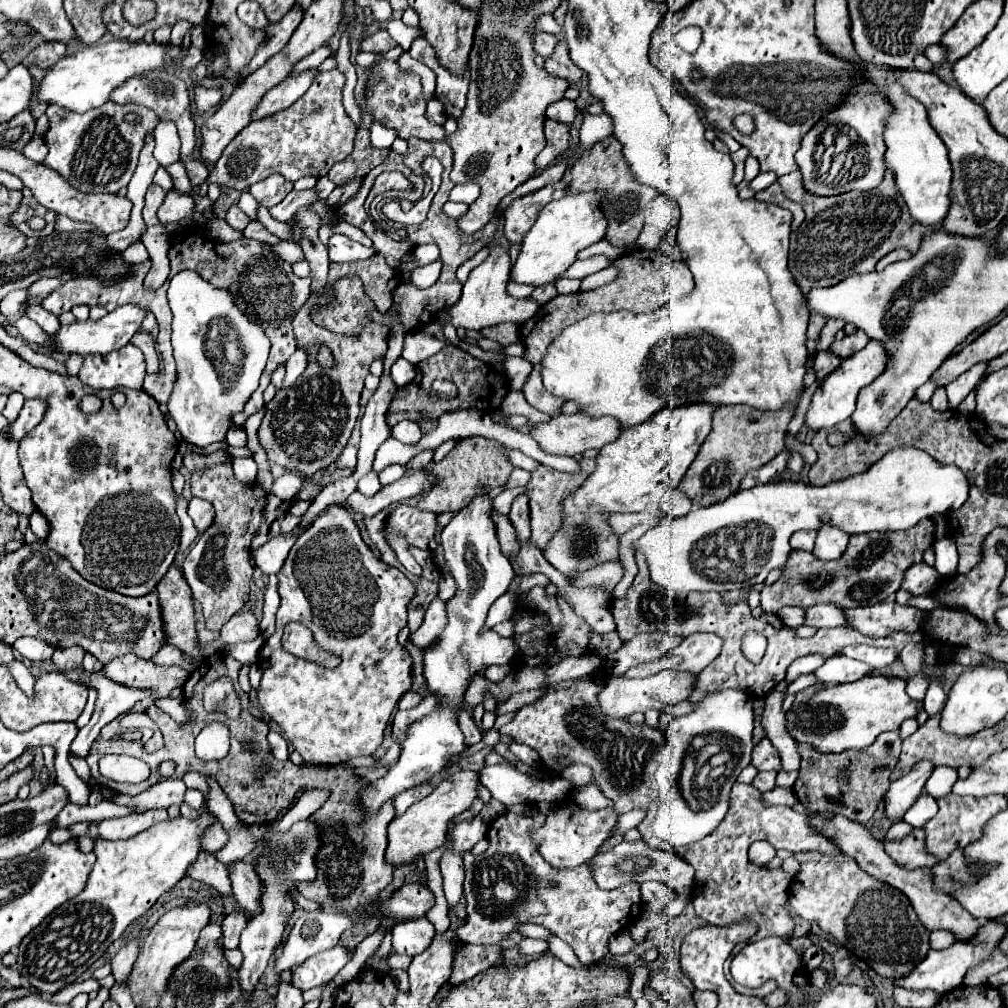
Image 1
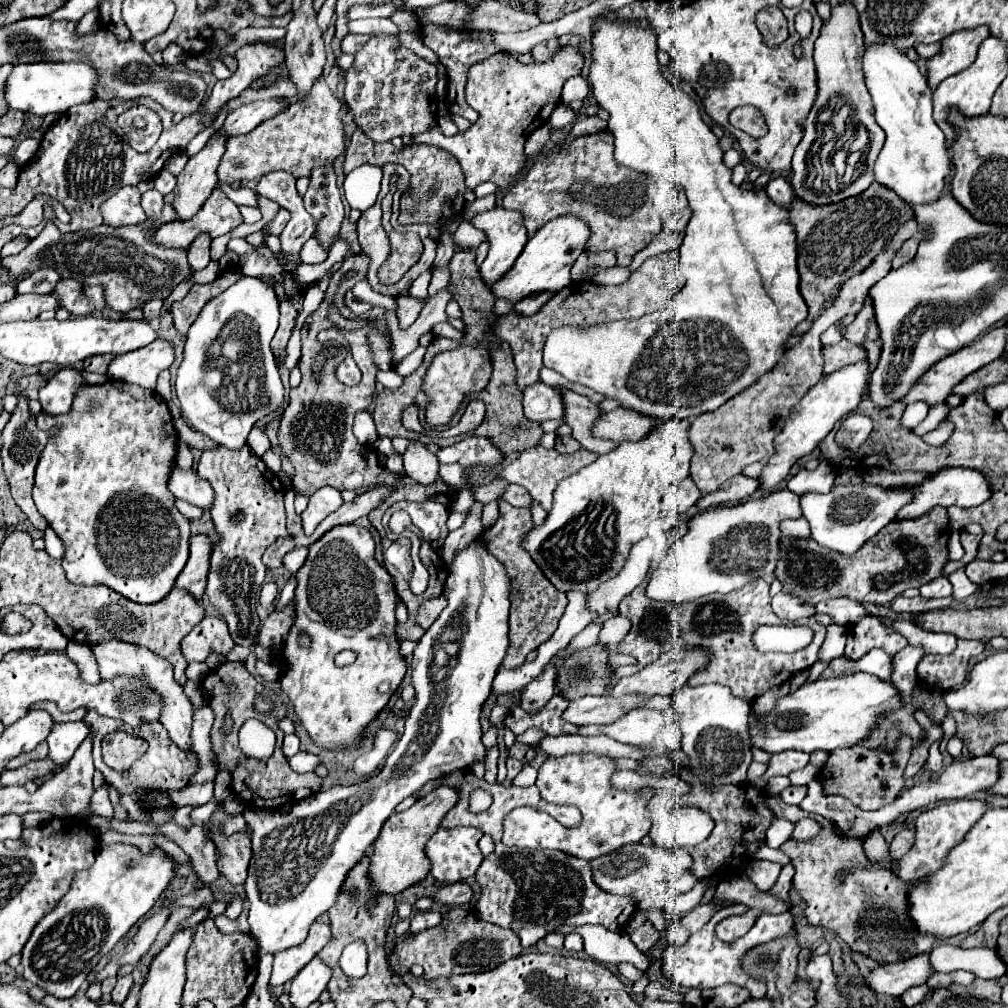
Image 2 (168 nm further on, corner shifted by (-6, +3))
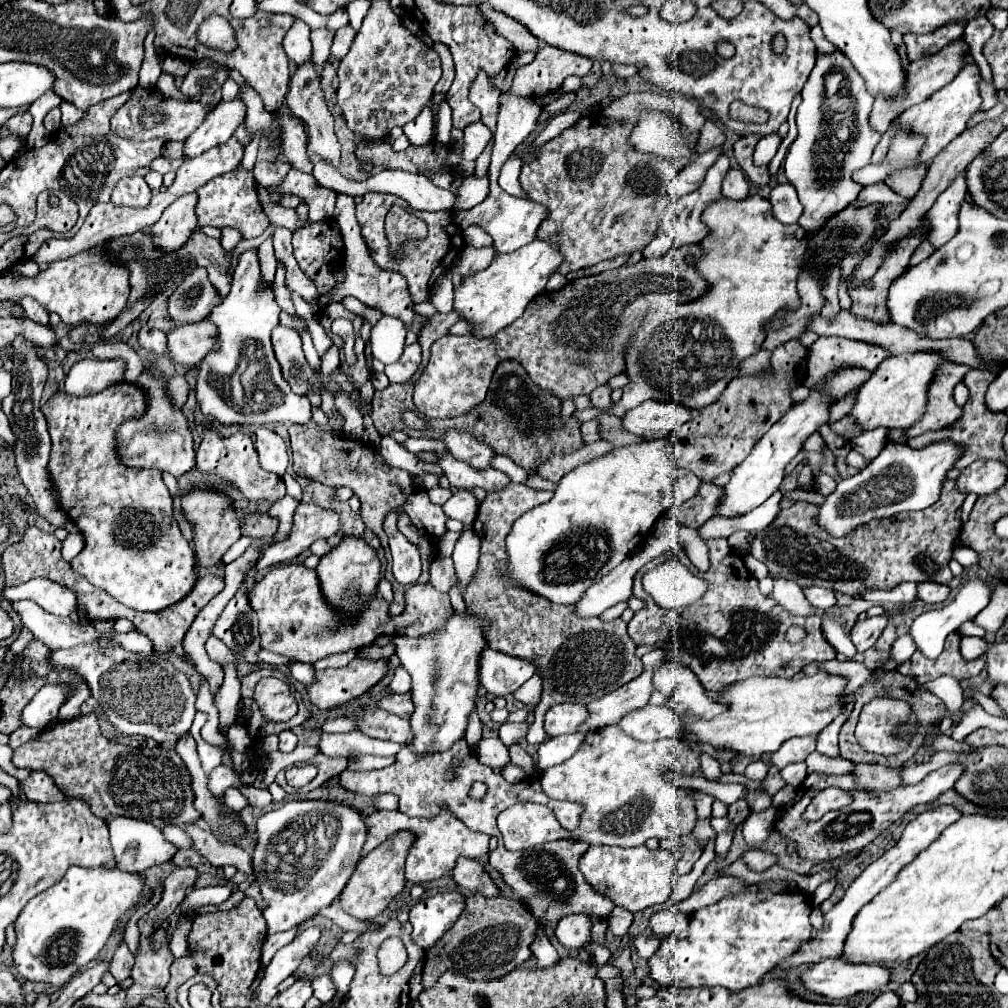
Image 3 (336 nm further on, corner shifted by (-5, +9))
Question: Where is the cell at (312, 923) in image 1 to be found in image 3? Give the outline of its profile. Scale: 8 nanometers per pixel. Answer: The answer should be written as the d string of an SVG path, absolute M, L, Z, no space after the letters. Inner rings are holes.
M315 926L305 928L303 932L299 932L295 936L295 940L291 944L283 946L273 956L271 964L263 970L263 976L261 976L261 982L257 988L257 1000L261 1004L271 1002L271 998L277 994L277 986L299 968L299 964L305 956L311 954L315 944L319 942L319 936L321 936L319 928L315 928Z

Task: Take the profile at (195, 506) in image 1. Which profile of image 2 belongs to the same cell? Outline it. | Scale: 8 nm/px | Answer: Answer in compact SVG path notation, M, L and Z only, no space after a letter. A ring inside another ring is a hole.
M174 466L168 488L178 500L186 500L202 510L210 510L210 502L214 500L214 490L194 470L184 472L178 466Z

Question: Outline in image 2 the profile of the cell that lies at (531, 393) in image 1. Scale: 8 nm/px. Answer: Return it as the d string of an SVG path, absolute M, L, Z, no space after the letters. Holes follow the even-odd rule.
M554 386L556 392L560 392L564 400L564 420L572 428L572 436L590 452L602 456L616 448L616 442L610 440L596 440L590 434L590 428L594 420L600 416L600 410L594 402L590 402L586 396L566 388L566 386Z

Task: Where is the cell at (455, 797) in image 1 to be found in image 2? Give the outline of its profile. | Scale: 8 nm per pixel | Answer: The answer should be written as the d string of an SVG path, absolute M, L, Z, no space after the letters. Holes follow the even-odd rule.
M438 786L426 796L422 796L412 808L400 814L392 814L386 824L382 826L380 836L376 838L370 854L370 878L372 888L376 892L398 894L404 888L420 882L430 872L430 860L426 860L426 842L442 824L442 816L458 802L458 788L452 786Z

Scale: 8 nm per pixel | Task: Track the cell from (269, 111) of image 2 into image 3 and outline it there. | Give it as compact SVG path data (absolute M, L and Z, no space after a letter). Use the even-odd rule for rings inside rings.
M239 98L233 102L217 104L205 116L205 122L201 122L201 126L185 140L183 146L185 160L195 158L213 146L227 142L243 120L245 120L245 104Z

